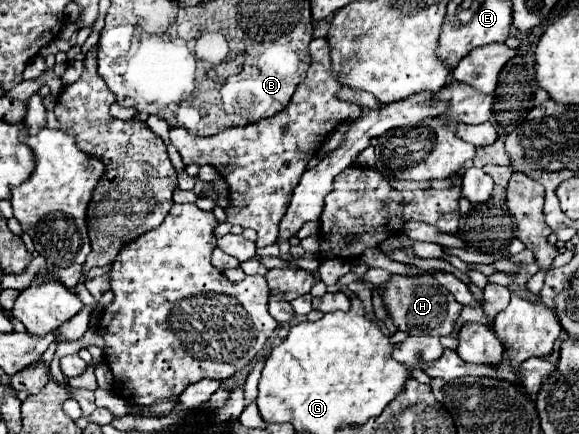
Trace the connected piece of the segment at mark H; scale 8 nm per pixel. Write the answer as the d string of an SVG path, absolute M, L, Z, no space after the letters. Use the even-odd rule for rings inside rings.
M393 274L385 284L381 284L383 288L383 302L387 312L393 318L393 324L409 334L417 334L421 336L423 332L427 332L429 336L445 336L453 332L453 324L459 318L461 312L461 304L457 304L457 300L453 296L449 296L449 292L445 292L445 288L441 284L437 284L437 280L429 274L415 274L415 276L397 276Z

